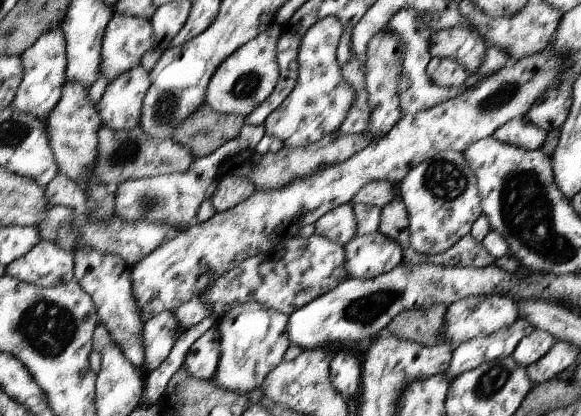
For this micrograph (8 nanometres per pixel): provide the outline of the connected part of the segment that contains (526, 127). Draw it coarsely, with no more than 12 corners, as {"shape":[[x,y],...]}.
{"shape":[[524,117],[509,120],[492,138],[533,151],[548,133]]}

